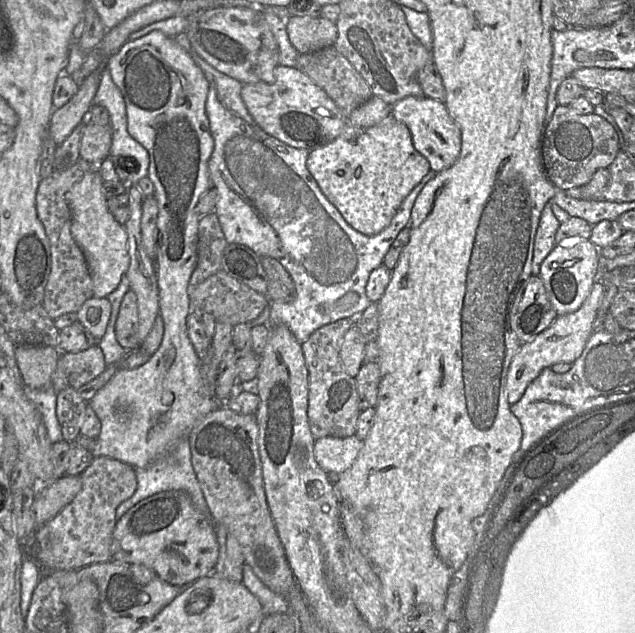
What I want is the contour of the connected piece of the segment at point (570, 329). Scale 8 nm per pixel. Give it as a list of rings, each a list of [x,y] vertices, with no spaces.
[[[595,281],[589,295],[576,311],[557,316],[553,323],[532,341],[521,344],[510,362],[506,376],[505,393],[510,405],[522,397],[529,383],[543,369],[559,362],[572,364],[581,355],[589,337],[596,329],[597,311],[602,301],[603,291],[603,284]]]

